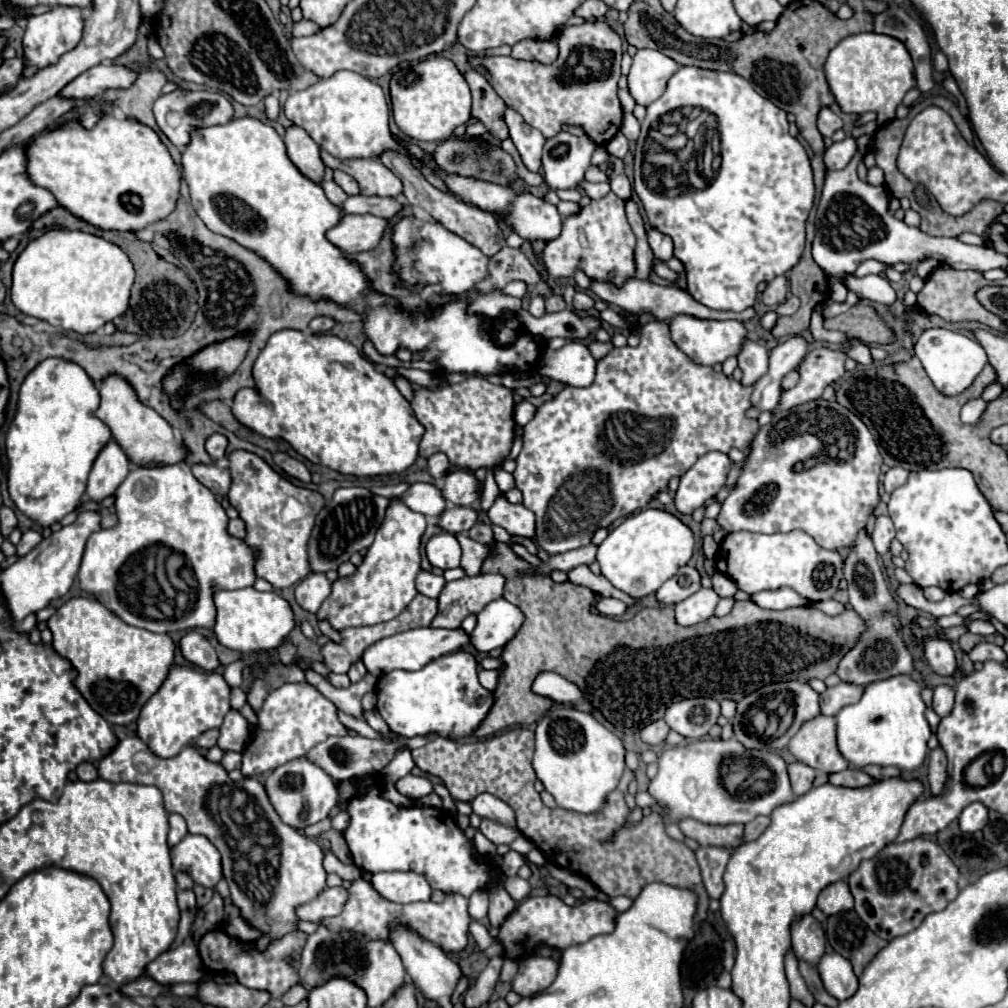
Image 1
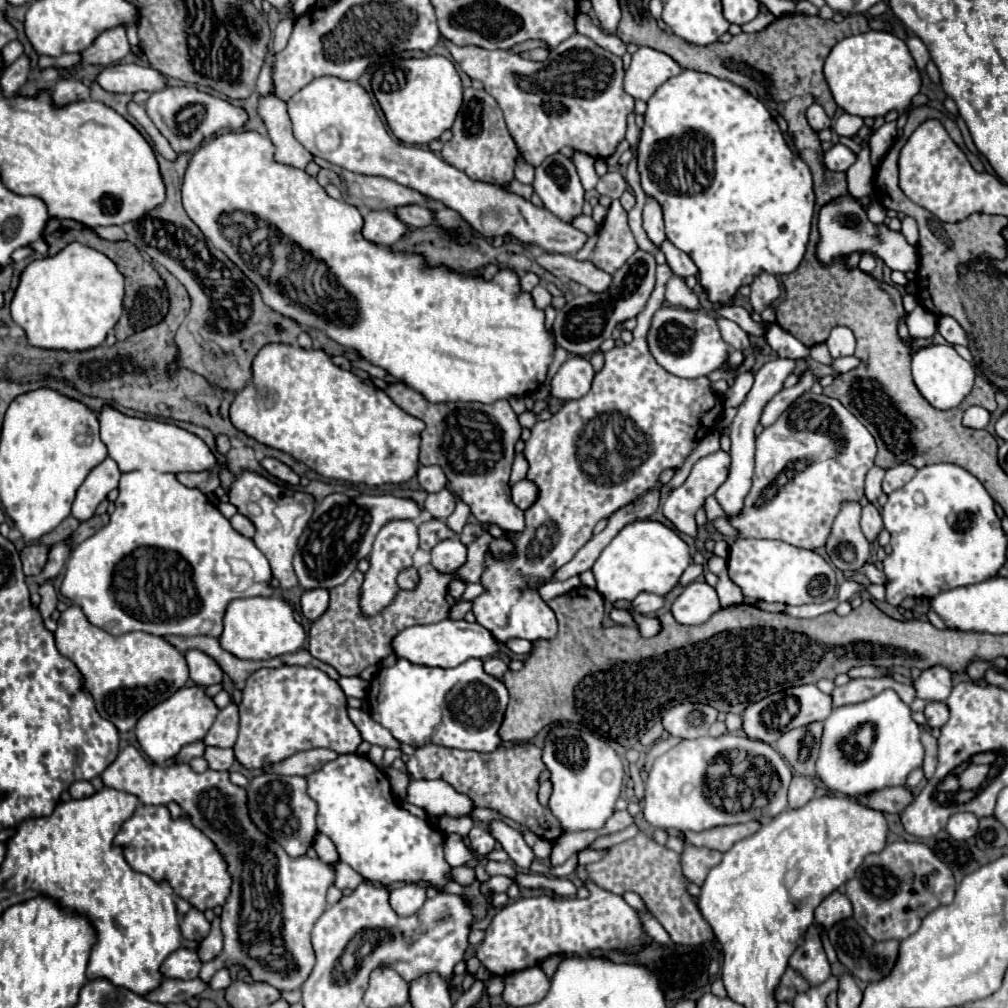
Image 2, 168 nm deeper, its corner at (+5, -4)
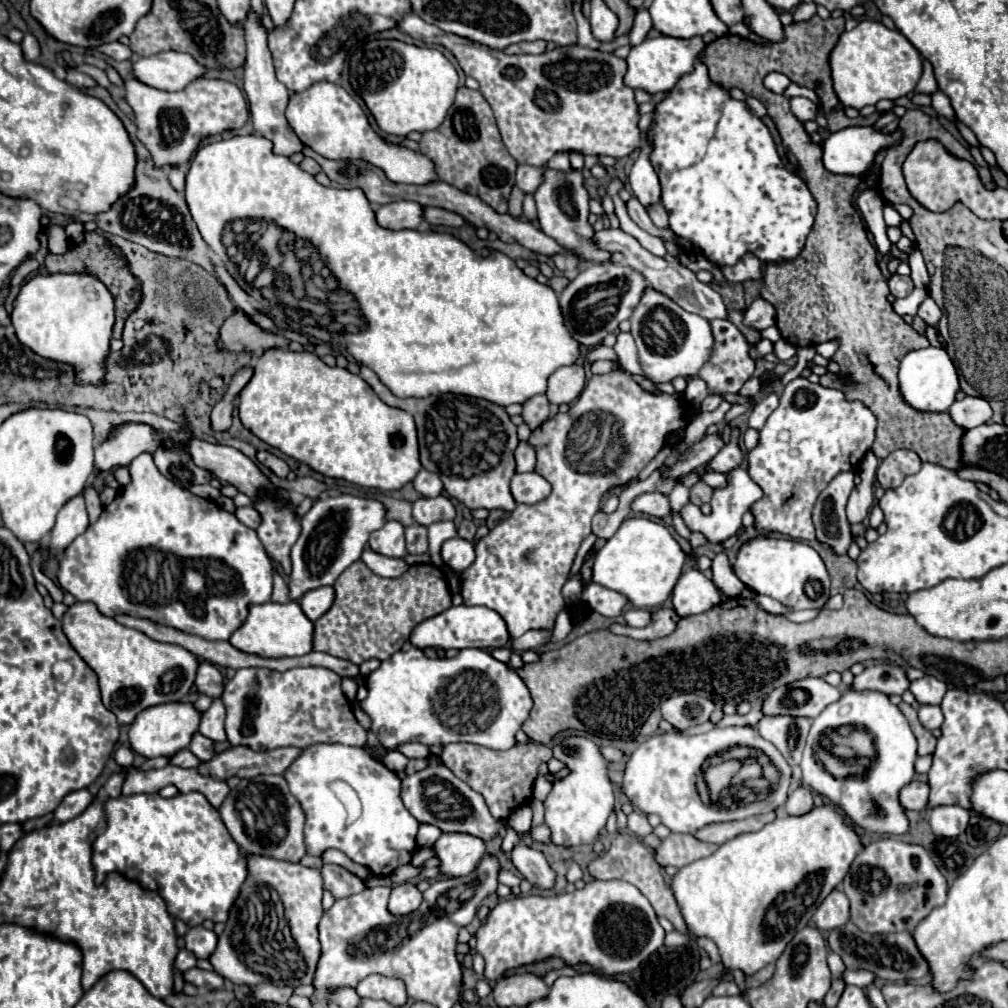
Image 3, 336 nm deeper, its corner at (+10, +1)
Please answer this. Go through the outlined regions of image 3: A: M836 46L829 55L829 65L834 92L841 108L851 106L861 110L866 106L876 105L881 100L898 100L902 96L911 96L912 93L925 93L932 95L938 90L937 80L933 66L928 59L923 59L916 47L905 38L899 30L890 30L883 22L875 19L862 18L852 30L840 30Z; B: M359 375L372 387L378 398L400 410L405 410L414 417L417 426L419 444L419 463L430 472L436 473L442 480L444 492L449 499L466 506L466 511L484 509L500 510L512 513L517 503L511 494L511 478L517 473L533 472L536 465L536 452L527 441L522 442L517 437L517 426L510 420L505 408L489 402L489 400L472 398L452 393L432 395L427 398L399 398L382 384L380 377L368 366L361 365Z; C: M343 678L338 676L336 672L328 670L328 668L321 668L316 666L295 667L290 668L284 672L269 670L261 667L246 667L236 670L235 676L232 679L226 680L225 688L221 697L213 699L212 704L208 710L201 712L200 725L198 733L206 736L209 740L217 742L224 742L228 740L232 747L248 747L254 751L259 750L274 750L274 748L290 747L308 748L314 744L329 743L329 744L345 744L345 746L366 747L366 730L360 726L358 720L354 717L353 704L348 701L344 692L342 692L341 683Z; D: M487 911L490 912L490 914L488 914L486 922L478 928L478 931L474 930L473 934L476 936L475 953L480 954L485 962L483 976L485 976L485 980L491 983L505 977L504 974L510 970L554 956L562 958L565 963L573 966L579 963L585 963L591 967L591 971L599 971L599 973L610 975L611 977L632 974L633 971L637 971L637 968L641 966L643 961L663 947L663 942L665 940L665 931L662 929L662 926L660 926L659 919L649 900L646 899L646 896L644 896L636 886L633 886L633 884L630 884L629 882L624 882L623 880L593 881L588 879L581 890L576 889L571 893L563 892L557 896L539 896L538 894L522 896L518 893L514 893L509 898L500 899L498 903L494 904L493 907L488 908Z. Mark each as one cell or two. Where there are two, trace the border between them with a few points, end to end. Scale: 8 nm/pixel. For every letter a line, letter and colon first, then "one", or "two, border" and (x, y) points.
A: two, border (923, 59), (922, 73), (914, 91)
B: two, border (519, 441), (513, 451), (514, 469), (516, 471)
C: two, border (221, 697), (225, 708), (224, 731), (227, 739)
D: one

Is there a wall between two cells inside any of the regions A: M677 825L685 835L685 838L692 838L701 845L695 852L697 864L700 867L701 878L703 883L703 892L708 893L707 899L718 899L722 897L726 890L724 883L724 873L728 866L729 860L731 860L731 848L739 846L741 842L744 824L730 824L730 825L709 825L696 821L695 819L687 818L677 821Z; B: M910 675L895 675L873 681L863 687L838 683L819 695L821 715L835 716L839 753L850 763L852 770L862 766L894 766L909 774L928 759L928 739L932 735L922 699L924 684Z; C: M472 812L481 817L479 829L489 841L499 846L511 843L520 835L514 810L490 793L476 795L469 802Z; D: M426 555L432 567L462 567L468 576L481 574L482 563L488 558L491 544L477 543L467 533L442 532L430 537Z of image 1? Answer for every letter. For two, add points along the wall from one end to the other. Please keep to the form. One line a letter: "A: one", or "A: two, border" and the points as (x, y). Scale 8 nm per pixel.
A: two, border (701, 846), (724, 846), (729, 849)
B: two, border (863, 688), (859, 699), (856, 702), (847, 704), (836, 716)
C: two, border (482, 818), (486, 817), (515, 826)
D: two, border (455, 534), (455, 539), (462, 551), (460, 565)

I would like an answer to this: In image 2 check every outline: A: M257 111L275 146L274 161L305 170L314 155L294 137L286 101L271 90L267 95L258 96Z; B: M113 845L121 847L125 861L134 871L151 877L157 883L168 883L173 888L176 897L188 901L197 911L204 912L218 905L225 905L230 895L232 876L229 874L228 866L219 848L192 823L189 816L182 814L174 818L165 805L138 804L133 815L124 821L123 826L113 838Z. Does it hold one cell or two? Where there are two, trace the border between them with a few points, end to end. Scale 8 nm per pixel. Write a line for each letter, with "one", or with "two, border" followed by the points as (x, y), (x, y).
A: one
B: one

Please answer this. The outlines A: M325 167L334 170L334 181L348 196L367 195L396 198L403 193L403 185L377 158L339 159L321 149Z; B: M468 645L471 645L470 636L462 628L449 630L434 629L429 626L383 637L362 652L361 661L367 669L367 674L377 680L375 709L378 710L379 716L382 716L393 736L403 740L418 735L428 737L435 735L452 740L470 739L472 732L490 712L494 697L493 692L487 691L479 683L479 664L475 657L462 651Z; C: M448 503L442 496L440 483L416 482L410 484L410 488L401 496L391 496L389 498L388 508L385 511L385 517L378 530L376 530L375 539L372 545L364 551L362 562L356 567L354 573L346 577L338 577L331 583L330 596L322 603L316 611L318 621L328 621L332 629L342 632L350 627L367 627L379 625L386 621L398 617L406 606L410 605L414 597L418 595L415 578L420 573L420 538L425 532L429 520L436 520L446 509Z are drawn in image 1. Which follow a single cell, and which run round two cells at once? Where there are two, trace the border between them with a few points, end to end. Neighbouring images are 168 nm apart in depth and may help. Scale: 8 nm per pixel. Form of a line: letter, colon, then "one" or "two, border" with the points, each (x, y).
A: two, border (334, 170), (338, 169), (346, 172), (357, 183), (360, 193)
B: two, border (461, 650), (438, 656), (418, 670), (390, 670), (378, 680)
C: two, border (401, 496), (413, 510), (421, 512), (428, 520)

